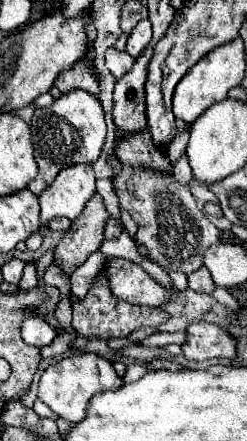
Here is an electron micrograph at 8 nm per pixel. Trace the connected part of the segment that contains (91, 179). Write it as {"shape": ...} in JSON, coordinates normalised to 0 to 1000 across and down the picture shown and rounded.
{"shape":[[[300,374],[251,383],[219,406],[219,420],[186,429],[162,447],[162,519],[105,542],[105,560],[146,569],[162,560],[170,519],[194,515],[194,501],[219,492],[308,497],[356,451],[389,433],[389,401],[372,374]]]}

